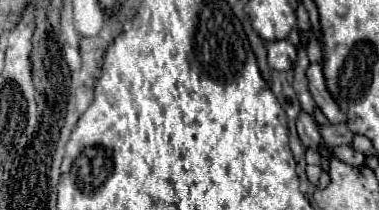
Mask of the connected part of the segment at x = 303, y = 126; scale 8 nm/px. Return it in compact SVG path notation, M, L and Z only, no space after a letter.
M300 112L298 120L296 120L296 128L298 128L298 136L306 148L318 148L320 146L322 138L320 138L318 126L308 112Z

